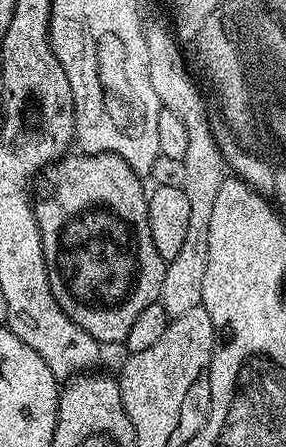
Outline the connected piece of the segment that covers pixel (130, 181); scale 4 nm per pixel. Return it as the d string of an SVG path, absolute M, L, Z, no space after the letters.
M67 153L65 158L58 159L53 166L49 167L41 179L42 187L40 187L40 182L36 190L34 215L36 224L40 228L40 240L48 268L48 284L52 288L52 296L56 296L56 304L60 304L60 308L64 308L66 315L76 324L80 324L80 328L84 328L84 332L88 332L88 336L92 336L100 344L107 344L106 342L122 344L125 343L132 323L136 321L136 316L140 316L140 312L144 312L144 308L148 308L148 304L161 299L167 262L160 256L160 252L156 252L156 244L152 244L152 228L148 228L148 204L146 203L148 190L147 187L142 187L143 179L140 175L124 159L115 154L74 153Z

